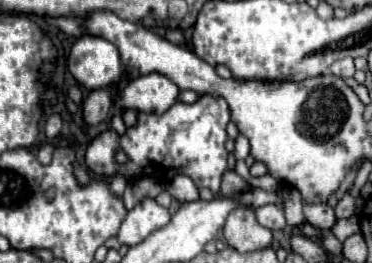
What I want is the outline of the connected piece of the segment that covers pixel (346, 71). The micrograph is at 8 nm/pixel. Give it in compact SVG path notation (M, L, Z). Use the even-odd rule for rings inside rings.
M345 57L345 59L335 61L335 63L331 65L331 73L333 73L333 75L339 75L339 77L343 77L343 79L353 77L353 73L355 73L353 59L351 59L351 57Z

